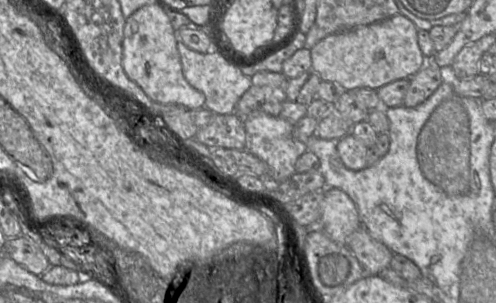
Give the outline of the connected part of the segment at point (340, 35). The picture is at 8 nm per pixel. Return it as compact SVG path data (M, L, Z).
M397 14L381 22L330 34L310 50L312 69L322 81L338 82L347 91L379 89L391 82L415 75L427 60L418 44L418 29L406 17Z

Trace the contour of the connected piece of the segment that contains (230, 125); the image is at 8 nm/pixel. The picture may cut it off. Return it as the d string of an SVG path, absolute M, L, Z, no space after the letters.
M234 113L214 114L211 121L201 127L193 138L210 148L236 150L247 148L247 134L243 120Z

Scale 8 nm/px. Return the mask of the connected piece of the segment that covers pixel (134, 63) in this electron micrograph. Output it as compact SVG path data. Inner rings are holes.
M153 1L136 10L124 25L122 66L130 80L135 82L153 101L181 105L187 109L204 107L205 96L185 79L173 28L167 12Z

